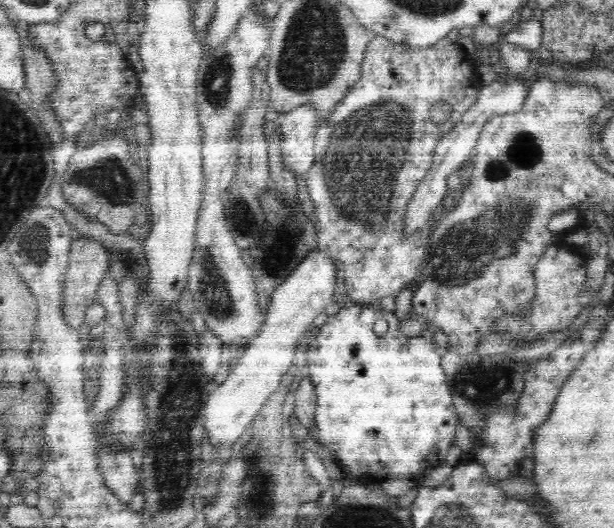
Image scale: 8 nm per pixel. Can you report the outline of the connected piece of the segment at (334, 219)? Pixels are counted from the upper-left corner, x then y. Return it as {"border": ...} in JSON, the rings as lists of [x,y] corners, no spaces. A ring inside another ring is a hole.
{"border":[[[376,35],[375,38],[367,45],[366,53],[361,63],[361,76],[355,84],[351,85],[351,88],[345,93],[345,96],[341,99],[341,102],[330,112],[330,115],[326,118],[326,121],[320,125],[317,130],[314,152],[315,152],[315,164],[311,165],[309,170],[303,174],[306,178],[308,185],[308,192],[310,198],[314,204],[315,223],[317,227],[317,240],[319,240],[319,250],[325,251],[327,255],[330,255],[335,261],[343,262],[344,274],[344,286],[345,286],[345,301],[347,303],[358,303],[359,305],[373,305],[376,304],[381,298],[385,296],[396,297],[401,290],[415,287],[413,278],[417,276],[419,272],[423,271],[425,263],[425,250],[430,244],[430,237],[432,234],[431,225],[434,221],[429,220],[424,224],[424,227],[418,228],[411,234],[405,231],[405,210],[407,210],[407,204],[411,202],[414,192],[417,192],[417,186],[421,184],[421,180],[427,176],[427,172],[431,170],[431,164],[433,164],[433,156],[437,150],[437,144],[439,140],[451,132],[453,128],[461,122],[461,118],[465,116],[465,112],[475,104],[477,96],[479,96],[479,88],[482,83],[479,73],[477,72],[476,65],[465,61],[466,51],[457,42],[452,42],[447,37],[438,40],[435,44],[428,47],[408,47],[407,45],[397,44],[391,42],[389,39]],[[435,102],[447,102],[452,106],[452,112],[447,122],[436,125],[431,122],[429,118],[430,108]]]}

